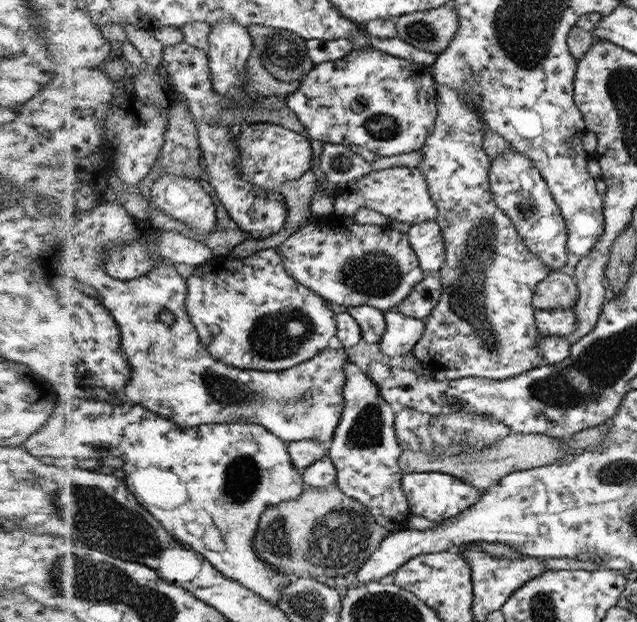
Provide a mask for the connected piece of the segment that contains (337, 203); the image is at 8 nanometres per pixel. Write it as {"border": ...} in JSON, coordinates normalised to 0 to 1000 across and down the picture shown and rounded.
{"border":[[[619,268],[582,275],[557,293],[526,299],[529,310],[523,322],[524,342],[556,349],[565,334],[589,338],[609,347],[617,357],[641,357],[656,360],[683,354],[689,341],[683,320],[675,314],[675,304],[664,277],[653,268]]]}

